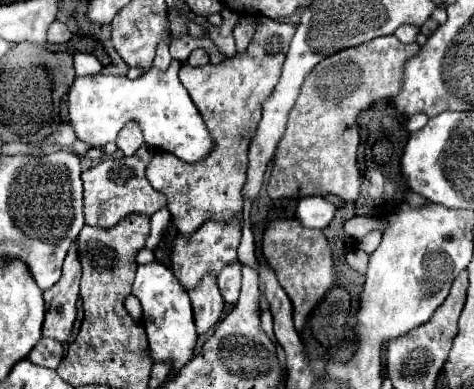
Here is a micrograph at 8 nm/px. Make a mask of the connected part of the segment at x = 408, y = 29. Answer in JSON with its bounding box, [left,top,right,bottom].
[395,26,419,44]

